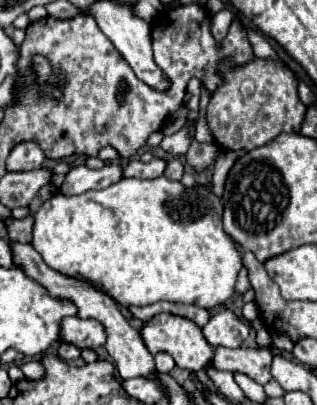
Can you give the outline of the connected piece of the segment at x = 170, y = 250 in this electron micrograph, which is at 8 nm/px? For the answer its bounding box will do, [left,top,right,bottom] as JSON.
[31,176,243,310]

